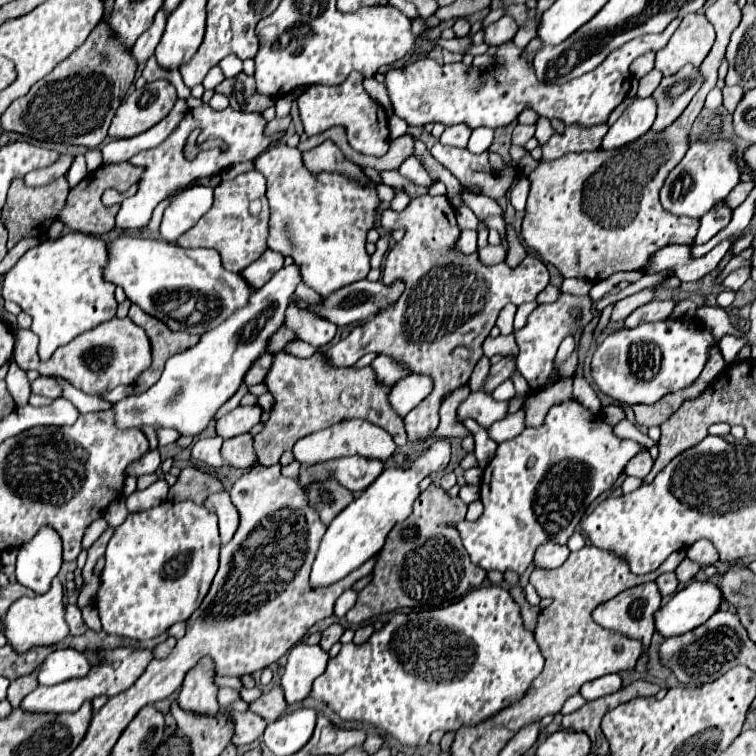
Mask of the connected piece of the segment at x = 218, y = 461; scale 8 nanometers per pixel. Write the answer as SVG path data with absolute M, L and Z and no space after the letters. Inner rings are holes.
M207 437L207 439L199 439L199 441L195 441L195 443L193 443L191 455L193 455L193 459L205 461L207 465L221 467L221 465L223 465L223 459L221 459L221 455L219 455L221 443L223 443L223 439L221 439L221 437Z

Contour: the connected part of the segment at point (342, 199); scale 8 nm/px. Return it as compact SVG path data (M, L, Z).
M277 143L265 149L265 153L261 153L259 159L255 161L255 167L267 179L267 199L271 205L269 249L277 249L285 257L291 255L297 265L301 263L303 283L315 289L323 299L345 285L365 279L367 273L371 271L369 253L365 251L365 237L367 237L367 231L373 227L375 209L379 207L379 197L373 185L361 187L353 179L339 173L311 175L303 165L301 151L291 149L285 143Z

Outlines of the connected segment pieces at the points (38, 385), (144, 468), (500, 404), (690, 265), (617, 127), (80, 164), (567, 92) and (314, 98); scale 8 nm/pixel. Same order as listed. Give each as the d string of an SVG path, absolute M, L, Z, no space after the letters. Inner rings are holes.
M37 377L35 381L31 381L31 393L57 399L61 395L61 387L49 377Z
M157 449L147 451L139 461L135 461L135 465L133 465L133 469L131 469L131 475L141 477L141 475L147 475L147 473L155 473L159 465L161 465L159 451L157 451Z
M471 393L461 405L459 405L459 413L463 417L473 417L481 427L489 427L495 421L503 419L507 415L509 409L509 401L493 401L493 397L489 393Z
M733 239L721 241L717 247L713 247L703 257L693 257L691 247L667 245L665 249L659 249L653 255L653 261L649 261L647 273L661 273L667 269L667 271L673 271L675 277L679 277L681 281L697 281L719 265L719 261L723 259L723 255L731 247L731 243L733 243Z
M653 97L635 99L623 115L609 127L603 147L605 149L619 149L621 145L633 143L637 137L643 137L655 121L655 101Z
M77 155L67 172L67 181L71 188L75 187L88 175L84 155Z
M673 19L667 29L663 33L647 33L647 35L641 35L625 45L621 45L619 49L615 49L613 53L609 53L609 57L597 67L593 69L591 73L585 73L565 85L545 85L545 83L539 83L539 79L535 77L535 71L533 67L527 63L525 57L521 57L521 49L505 43L499 47L497 51L497 57L499 61L495 65L489 65L489 67L465 67L463 63L451 63L451 65L439 65L437 61L429 59L429 57L421 57L405 67L391 67L387 73L385 73L385 87L391 95L391 101L393 101L393 109L395 109L395 115L399 115L401 119L405 119L409 125L427 125L427 123L445 123L445 125L455 125L455 123L467 123L471 129L475 127L503 127L503 125L509 125L527 105L531 105L537 115L545 115L547 119L563 119L565 123L579 123L579 125L599 125L599 123L605 123L609 113L627 97L629 89L631 89L631 71L629 71L629 65L643 53L647 51L659 51L667 45L669 37L673 35L675 27L681 23L681 19Z
M351 73L341 85L311 85L305 93L297 97L299 115L305 127L305 135L317 135L333 125L341 125L347 131L349 145L363 155L383 157L389 151L389 123L387 111L371 99L363 89L363 75Z

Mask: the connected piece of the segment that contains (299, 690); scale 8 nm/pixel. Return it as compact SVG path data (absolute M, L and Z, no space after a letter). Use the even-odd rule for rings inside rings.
M301 641L291 649L285 665L285 675L281 677L281 685L289 705L307 699L313 679L325 671L327 661L329 653L323 651L321 645L309 645L307 641Z

